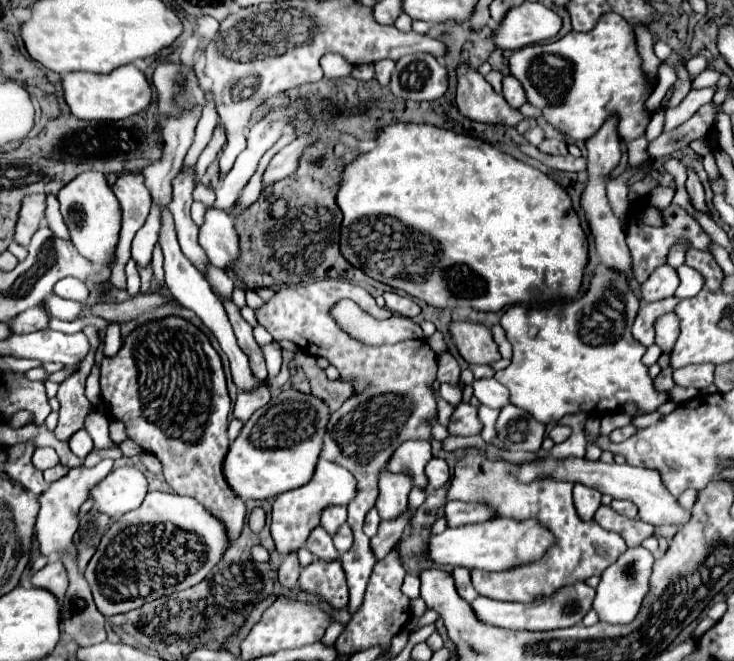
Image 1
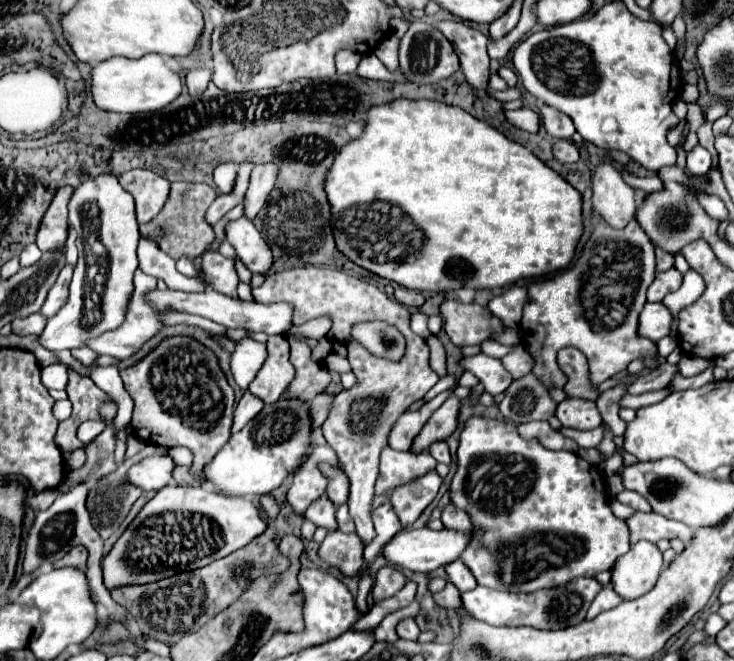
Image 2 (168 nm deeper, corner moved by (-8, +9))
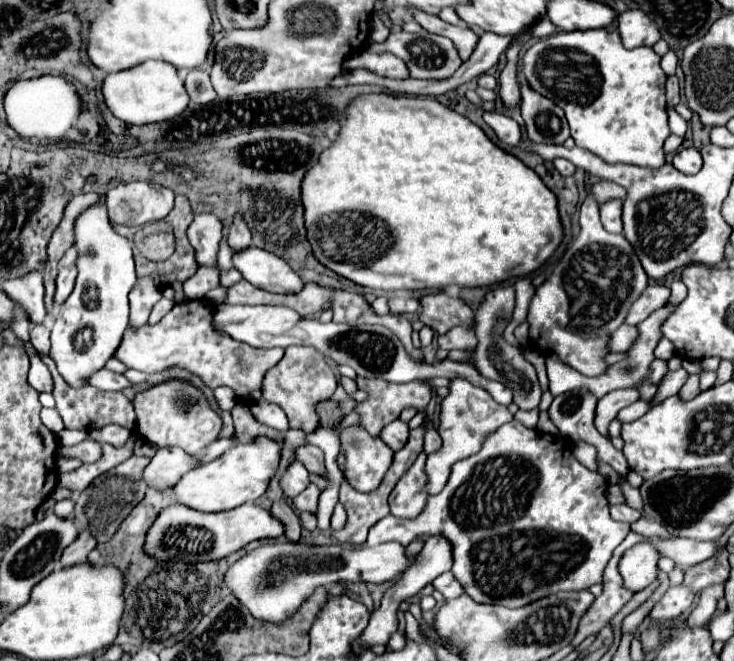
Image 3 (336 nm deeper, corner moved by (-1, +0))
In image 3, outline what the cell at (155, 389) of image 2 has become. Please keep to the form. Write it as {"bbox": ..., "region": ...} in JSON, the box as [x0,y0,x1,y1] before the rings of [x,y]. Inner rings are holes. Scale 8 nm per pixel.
{"bbox":[133,381,221,455],"region":[[[183,381],[161,383],[137,393],[133,405],[137,413],[137,433],[157,447],[181,447],[191,455],[199,455],[221,431],[221,417],[209,407],[203,393]]]}

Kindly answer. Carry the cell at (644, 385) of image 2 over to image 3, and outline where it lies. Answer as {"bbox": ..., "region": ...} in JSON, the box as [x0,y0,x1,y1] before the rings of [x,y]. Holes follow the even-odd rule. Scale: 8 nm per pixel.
{"bbox":[595,389,639,435],"region":[[[619,389],[619,391],[611,391],[605,397],[599,399],[597,403],[597,411],[595,411],[595,427],[601,435],[607,435],[607,427],[613,421],[613,417],[617,417],[617,413],[635,403],[639,399],[639,391],[637,389]]]}

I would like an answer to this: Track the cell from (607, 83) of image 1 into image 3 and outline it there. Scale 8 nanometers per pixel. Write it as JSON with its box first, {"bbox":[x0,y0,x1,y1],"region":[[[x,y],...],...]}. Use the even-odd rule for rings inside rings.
{"bbox":[521,29,671,167],"region":[[[591,29],[591,31],[559,31],[551,37],[533,43],[523,57],[521,75],[529,85],[555,101],[567,115],[571,137],[577,147],[587,149],[601,157],[605,163],[627,163],[639,167],[659,167],[665,163],[663,143],[671,135],[667,125],[665,107],[665,79],[667,75],[659,67],[659,55],[651,47],[625,49],[617,31]]]}

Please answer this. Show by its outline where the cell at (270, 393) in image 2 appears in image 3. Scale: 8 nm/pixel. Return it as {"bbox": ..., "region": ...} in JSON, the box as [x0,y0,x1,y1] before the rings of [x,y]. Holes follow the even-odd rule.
{"bbox":[115,299,283,403],"region":[[[191,299],[177,303],[157,325],[127,329],[115,353],[129,369],[145,373],[161,373],[171,367],[187,369],[197,375],[209,389],[231,387],[239,401],[255,403],[261,399],[261,381],[267,369],[277,365],[283,349],[255,349],[233,341],[227,333],[213,327],[213,305],[207,299]]]}

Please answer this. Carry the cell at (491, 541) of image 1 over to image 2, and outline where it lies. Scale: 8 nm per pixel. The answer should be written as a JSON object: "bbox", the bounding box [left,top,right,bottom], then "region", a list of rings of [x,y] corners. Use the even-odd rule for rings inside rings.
{"bbox":[384,528,472,572],"region":[[[408,528],[402,530],[392,538],[390,544],[384,546],[384,556],[390,560],[390,564],[398,564],[402,568],[414,570],[414,572],[432,572],[440,566],[446,566],[452,560],[460,558],[460,552],[472,542],[472,532],[460,532],[460,530],[430,530],[430,528]]]}

